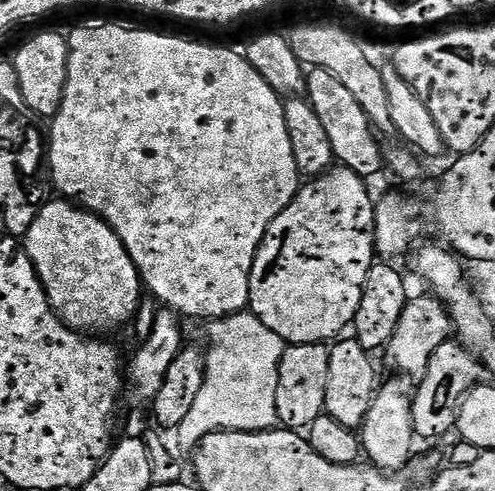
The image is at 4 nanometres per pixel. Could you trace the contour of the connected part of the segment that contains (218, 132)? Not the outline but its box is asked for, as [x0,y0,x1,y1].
[45,24,301,322]

